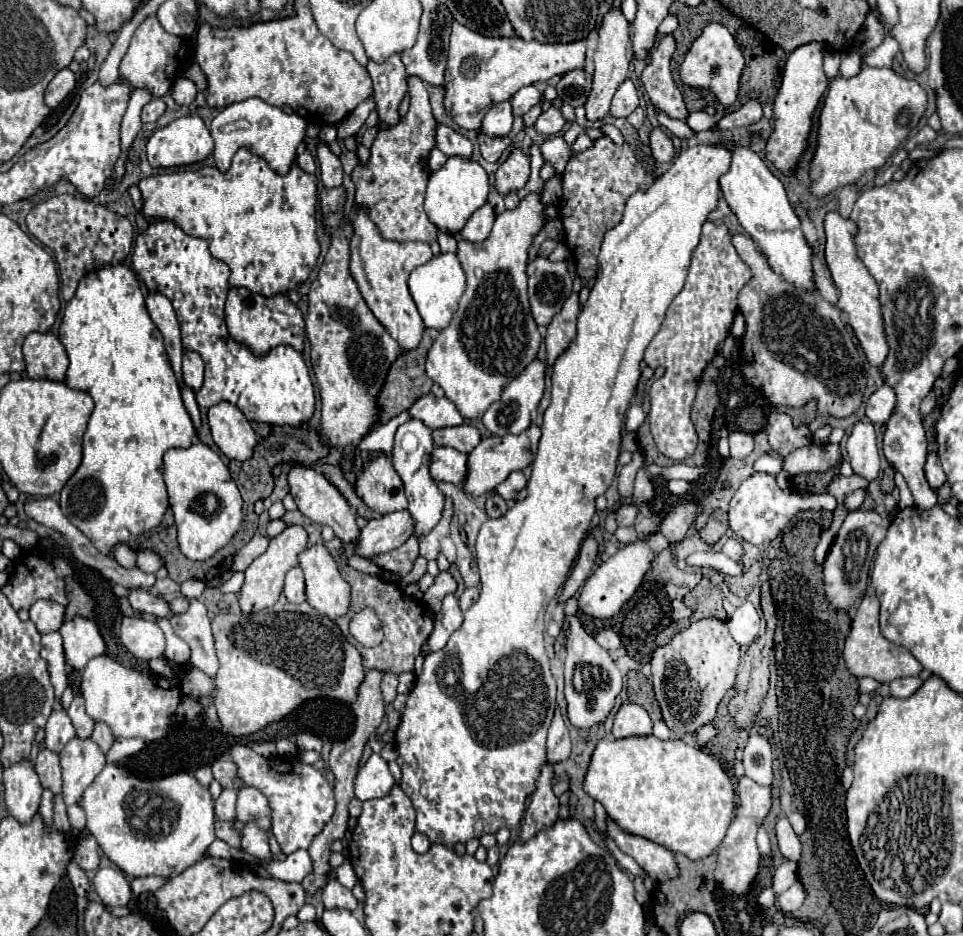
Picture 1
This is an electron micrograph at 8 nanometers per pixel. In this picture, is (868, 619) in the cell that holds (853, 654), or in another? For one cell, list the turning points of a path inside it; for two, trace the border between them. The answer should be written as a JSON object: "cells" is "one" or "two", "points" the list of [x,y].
{"cells":"one","points":[[859,634]]}

